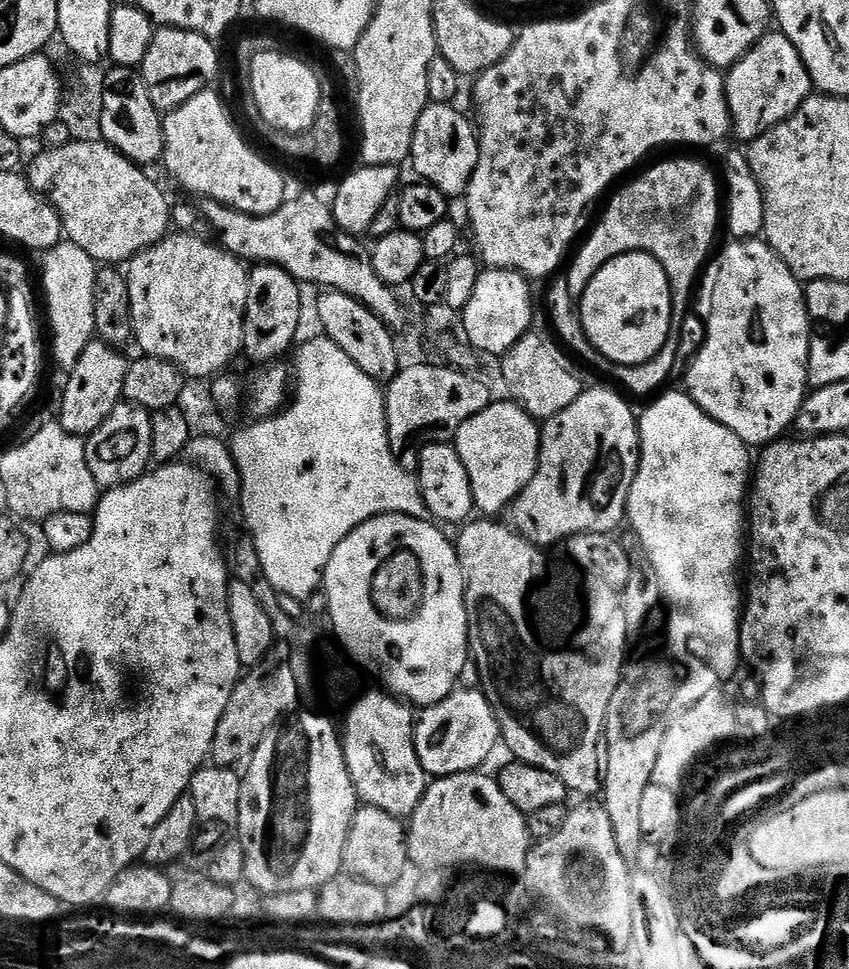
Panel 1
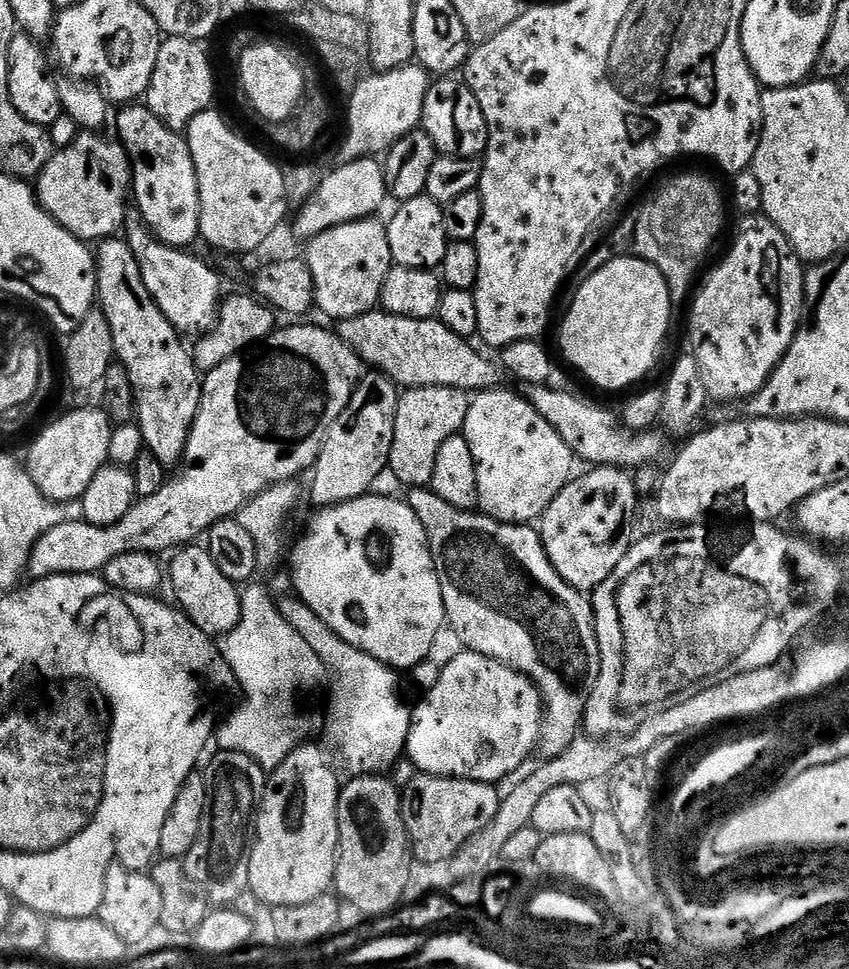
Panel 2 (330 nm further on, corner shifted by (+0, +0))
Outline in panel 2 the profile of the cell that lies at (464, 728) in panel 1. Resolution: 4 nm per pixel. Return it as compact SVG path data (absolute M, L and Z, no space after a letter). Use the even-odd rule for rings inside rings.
M460 650L460 653L441 670L436 685L425 694L424 701L412 708L412 725L408 735L406 756L407 759L412 759L412 764L416 767L415 771L425 776L453 776L459 780L477 780L487 784L496 784L506 779L511 772L518 771L527 762L528 755L537 751L540 743L540 725L543 720L544 705L540 699L540 689L536 687L534 681L523 676L521 672L517 672L509 664L504 664L500 660L491 660L489 656L484 656L481 652Z

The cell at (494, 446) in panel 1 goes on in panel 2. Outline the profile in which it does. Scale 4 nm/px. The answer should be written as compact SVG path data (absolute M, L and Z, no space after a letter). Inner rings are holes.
M477 391L462 429L478 470L478 504L488 515L502 520L536 522L573 479L574 457L558 430L523 395L500 391Z

